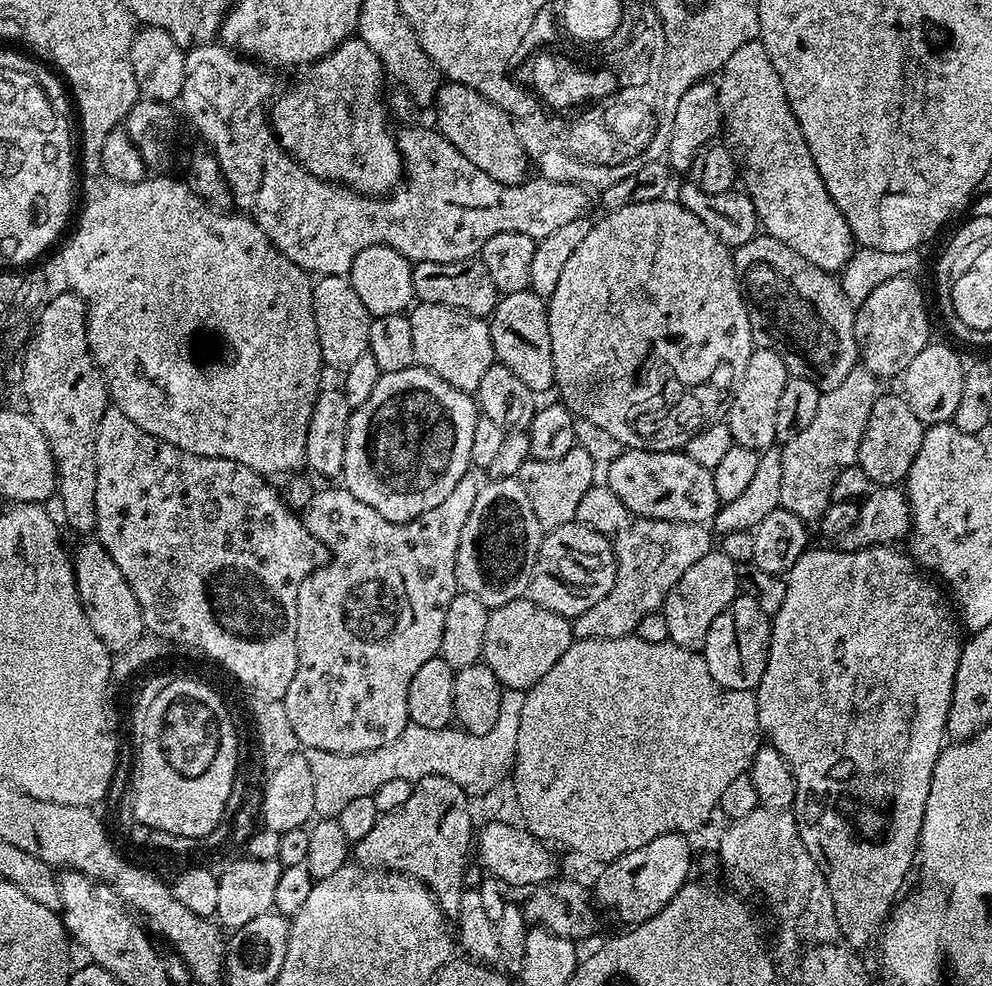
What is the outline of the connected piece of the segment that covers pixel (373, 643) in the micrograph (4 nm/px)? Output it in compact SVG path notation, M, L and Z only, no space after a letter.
M469 470L462 478L462 482L458 482L458 486L454 486L454 490L446 497L446 502L442 502L438 506L434 506L434 510L426 510L426 514L422 514L413 520L407 520L405 524L395 524L386 518L382 518L382 514L378 514L378 510L374 510L374 506L366 506L366 502L358 502L358 498L354 498L354 494L350 494L347 488L343 486L324 486L324 488L315 493L314 499L311 501L310 507L306 512L306 523L310 534L314 538L321 540L328 547L329 561L324 567L319 568L316 572L312 572L306 578L306 582L302 582L301 588L298 590L298 670L294 670L294 679L290 682L290 690L286 690L283 701L286 706L286 715L290 718L290 726L294 730L294 734L298 734L298 742L304 748L313 748L314 750L326 750L334 754L362 754L370 750L378 750L378 746L386 746L390 742L394 742L398 738L398 734L402 734L402 730L408 725L408 711L406 710L406 694L410 694L410 681L413 680L418 666L423 666L426 662L430 662L430 658L440 655L440 647L442 646L442 630L446 626L446 610L450 606L452 599L456 597L458 591L456 587L456 559L458 558L458 542L462 538L462 526L466 526L466 518L470 518L470 510L474 510L474 501L478 499L478 494L484 488L486 476L483 471Z

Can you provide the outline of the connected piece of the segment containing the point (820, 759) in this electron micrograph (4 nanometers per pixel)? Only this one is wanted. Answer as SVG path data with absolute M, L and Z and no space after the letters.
M835 546L805 548L798 562L794 562L792 569L786 573L786 598L782 598L782 606L778 606L775 616L771 617L772 633L766 670L762 674L760 685L754 690L761 733L766 737L767 743L776 748L782 758L786 758L794 774L796 793L790 810L796 819L798 834L806 850L810 850L810 858L814 858L814 862L824 873L830 898L834 898L834 918L838 918L840 936L843 943L853 950L866 947L871 938L873 941L878 925L884 922L894 906L894 901L901 895L900 887L903 886L908 871L911 868L913 871L914 861L918 856L922 814L926 810L926 794L930 794L934 762L938 762L940 750L946 744L950 698L954 694L954 674L958 670L962 647L961 629L945 593L940 593L927 580L929 577L921 571L911 555L903 551L895 552L896 550L892 546L863 548L853 552L841 552Z

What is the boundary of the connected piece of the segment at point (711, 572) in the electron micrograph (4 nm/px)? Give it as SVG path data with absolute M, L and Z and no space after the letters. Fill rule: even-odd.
M713 550L706 554L706 558L694 562L694 566L690 566L690 570L686 570L686 574L682 574L682 578L678 578L678 582L674 582L674 586L666 594L662 609L666 618L668 639L672 643L693 650L703 649L706 634L710 634L710 626L714 623L714 618L718 618L718 614L722 614L722 610L726 610L730 606L730 602L738 595L736 566L733 560L726 558L724 552Z

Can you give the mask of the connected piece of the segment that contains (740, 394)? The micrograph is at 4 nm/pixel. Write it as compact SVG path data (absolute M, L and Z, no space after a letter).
M755 349L750 362L746 362L746 372L742 374L730 401L732 420L729 419L727 425L733 444L746 446L746 450L761 453L764 449L773 447L777 443L774 430L776 412L789 375L786 362L782 362L782 358L778 358L778 354L774 354L774 350Z

